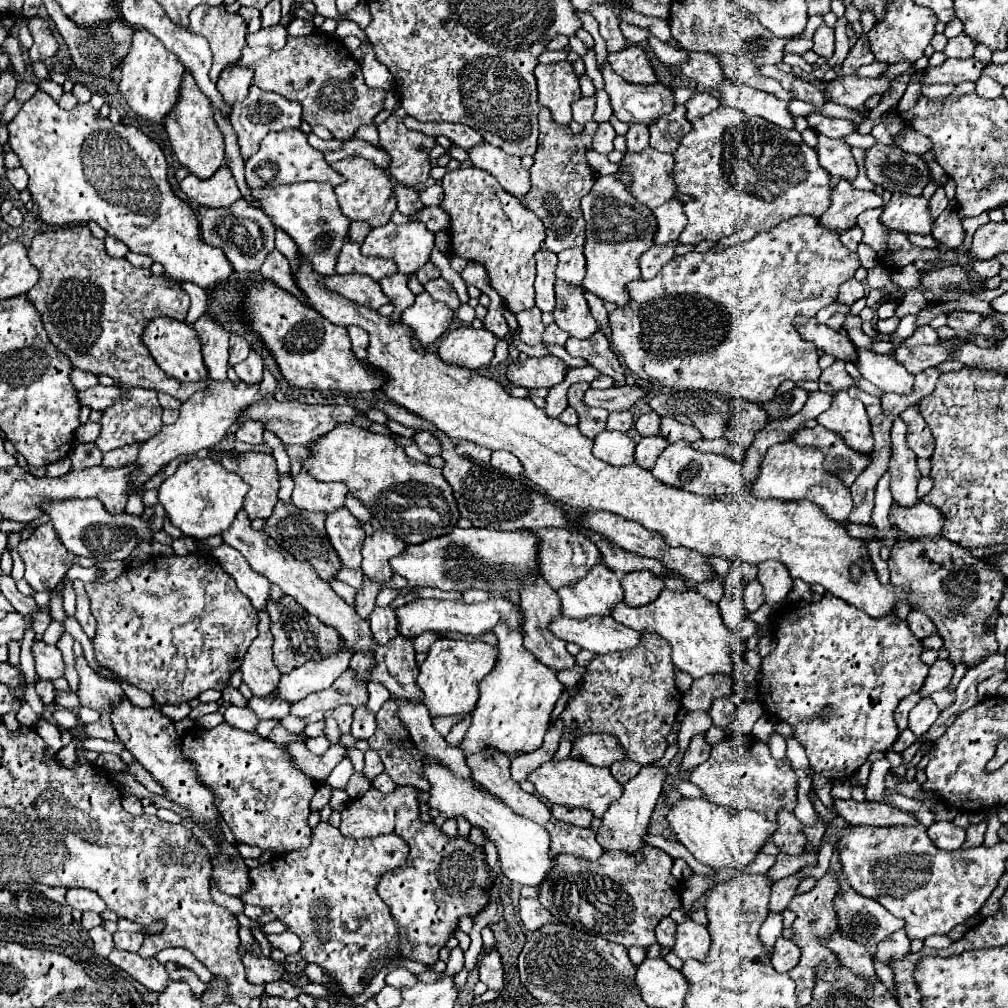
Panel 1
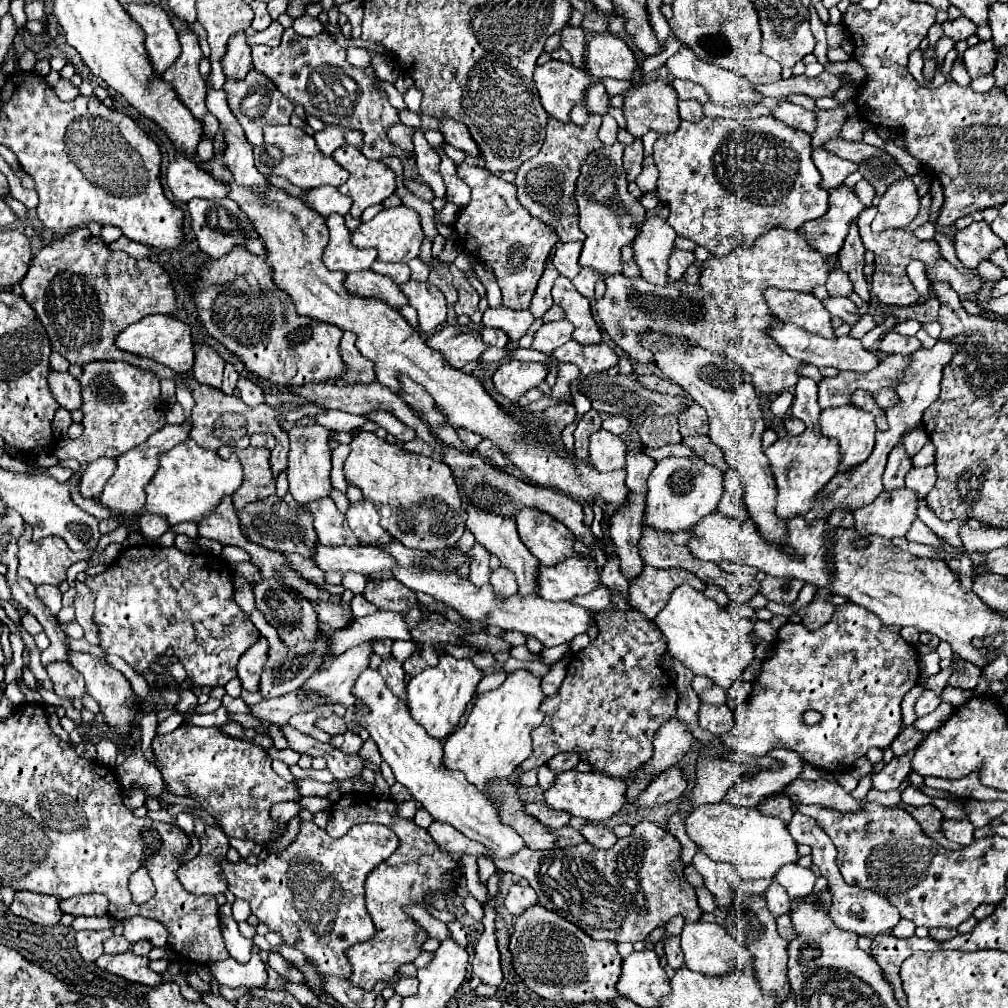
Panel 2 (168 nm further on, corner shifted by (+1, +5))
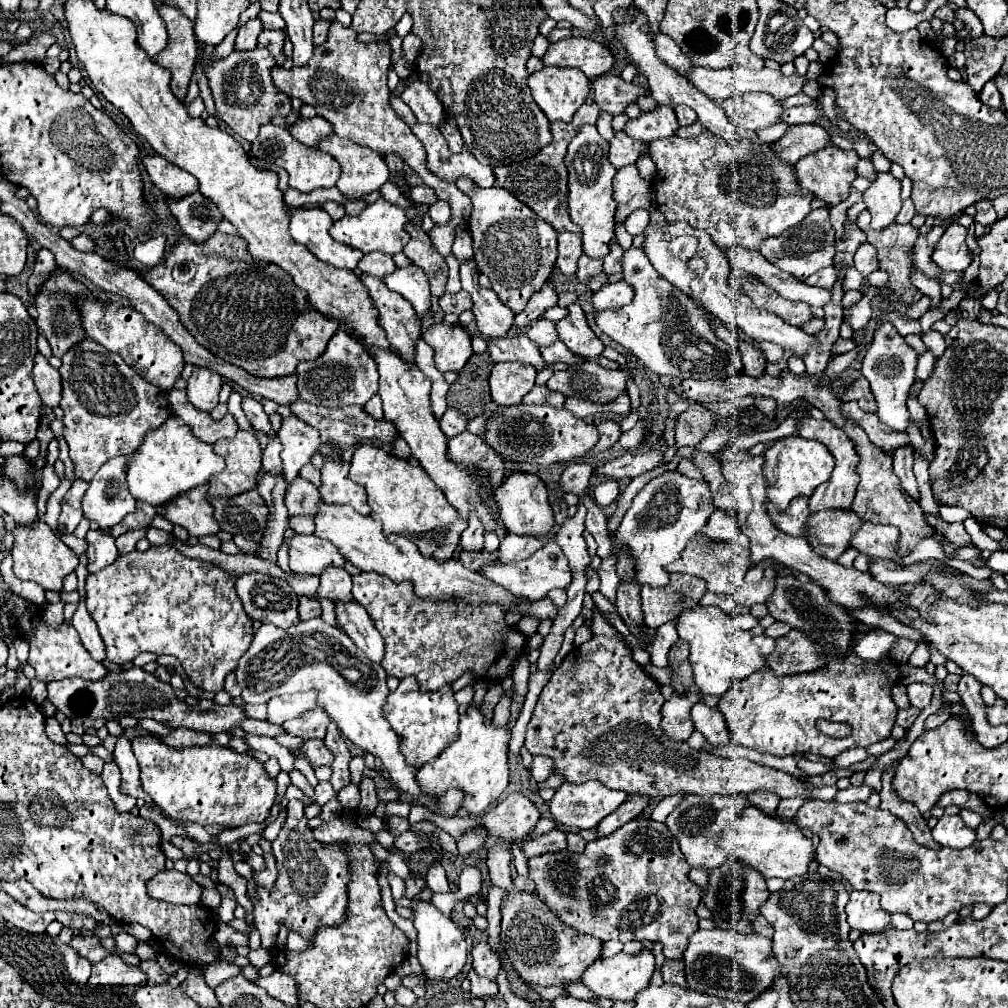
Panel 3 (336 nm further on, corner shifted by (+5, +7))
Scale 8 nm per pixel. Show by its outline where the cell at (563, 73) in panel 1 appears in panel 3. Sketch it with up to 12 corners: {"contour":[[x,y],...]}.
{"contour":[[546,66],[526,84],[550,122],[570,122],[590,92],[576,68]]}

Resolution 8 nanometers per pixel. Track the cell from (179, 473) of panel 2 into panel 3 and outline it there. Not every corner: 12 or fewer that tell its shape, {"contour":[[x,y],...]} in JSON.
{"contour":[[170,416],[128,460],[134,498],[156,508],[224,470]]}

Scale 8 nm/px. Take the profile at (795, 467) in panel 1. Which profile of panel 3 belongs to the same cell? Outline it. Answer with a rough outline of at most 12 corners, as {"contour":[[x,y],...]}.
{"contour":[[788,436],[764,452],[768,500],[786,510],[830,478],[820,442]]}

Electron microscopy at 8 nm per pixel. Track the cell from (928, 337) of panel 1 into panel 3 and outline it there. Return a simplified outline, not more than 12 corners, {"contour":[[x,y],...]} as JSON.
{"contour":[[930,350],[918,356],[916,380],[926,382],[934,368]]}

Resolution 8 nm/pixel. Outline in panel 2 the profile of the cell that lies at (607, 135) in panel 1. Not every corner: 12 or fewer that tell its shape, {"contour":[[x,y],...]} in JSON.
{"contour":[[604,114],[600,132],[604,146],[618,142],[618,124],[612,116]]}

